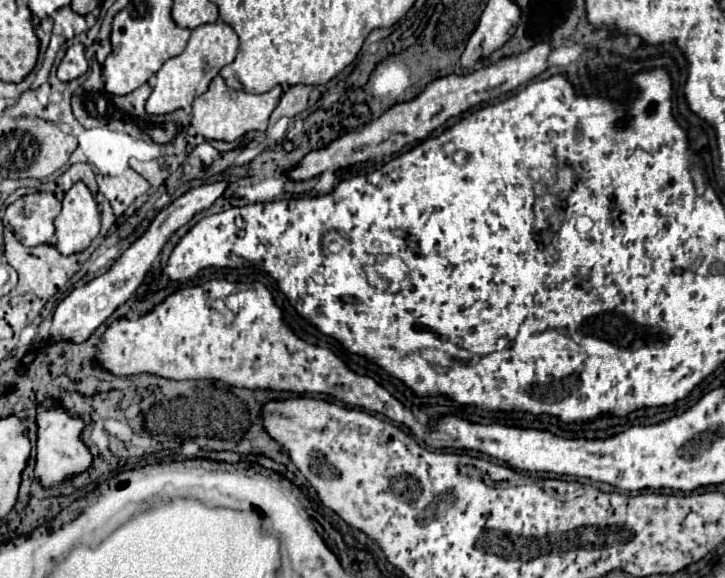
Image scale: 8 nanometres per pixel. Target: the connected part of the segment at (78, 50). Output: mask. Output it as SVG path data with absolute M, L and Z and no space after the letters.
M74 43L72 47L68 47L60 67L58 67L58 79L60 81L72 81L80 75L84 75L88 71L88 61L84 57L84 45L82 43Z

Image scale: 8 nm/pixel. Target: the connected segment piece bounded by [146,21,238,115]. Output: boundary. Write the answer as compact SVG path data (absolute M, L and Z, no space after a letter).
M216 21L196 27L188 39L186 49L180 55L168 59L156 73L156 87L150 99L146 101L146 111L152 115L164 115L176 109L190 107L190 103L208 89L210 81L220 73L220 69L234 61L236 53L238 53L238 35L228 23Z

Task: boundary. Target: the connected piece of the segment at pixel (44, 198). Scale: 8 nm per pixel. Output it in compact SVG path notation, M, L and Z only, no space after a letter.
M46 191L18 197L6 207L4 221L24 245L54 243L54 219L60 213L60 201Z

